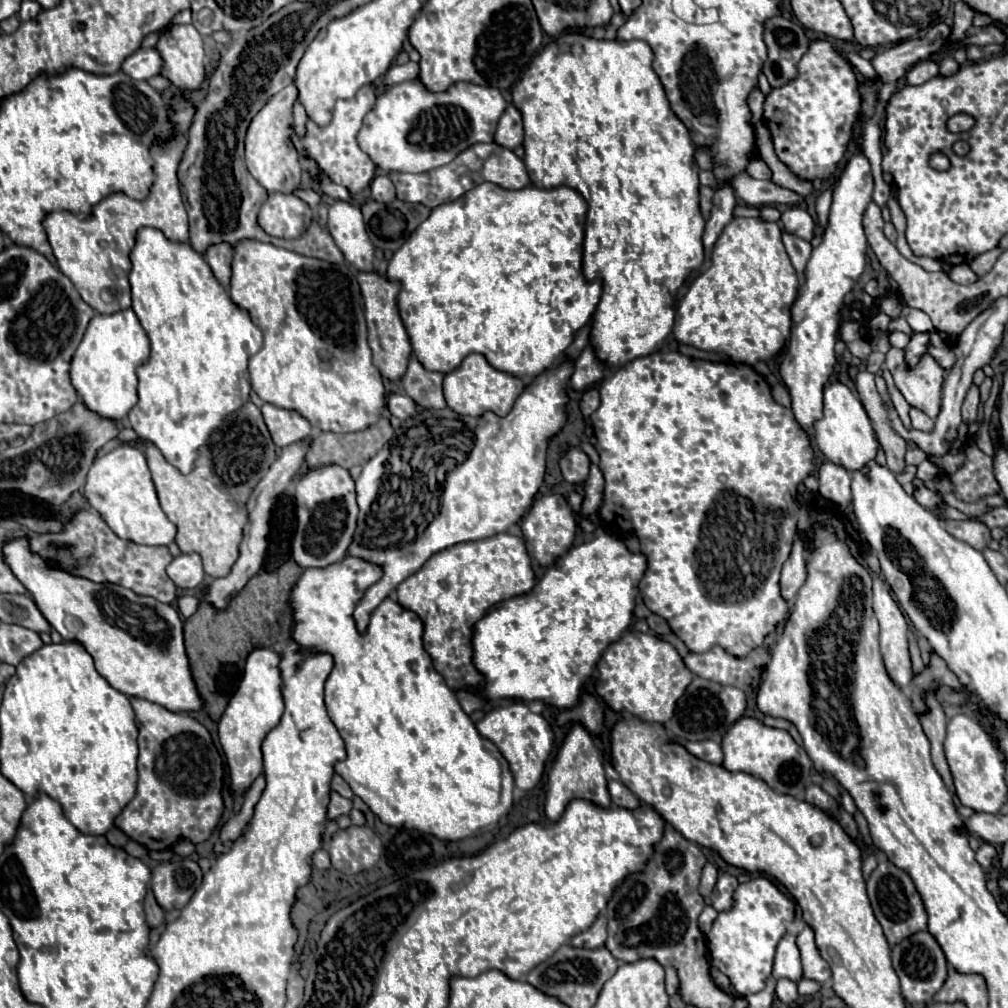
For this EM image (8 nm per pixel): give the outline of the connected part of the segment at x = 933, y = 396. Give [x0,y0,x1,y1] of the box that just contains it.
[885,347,945,419]

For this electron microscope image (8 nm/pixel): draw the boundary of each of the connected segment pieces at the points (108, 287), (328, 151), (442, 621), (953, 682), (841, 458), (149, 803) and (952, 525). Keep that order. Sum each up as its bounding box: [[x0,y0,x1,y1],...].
[[43,95,195,313],[293,85,377,195],[397,533,535,691],[911,653,963,713],[813,381,877,471],[115,699,225,849],[947,521,991,551]]

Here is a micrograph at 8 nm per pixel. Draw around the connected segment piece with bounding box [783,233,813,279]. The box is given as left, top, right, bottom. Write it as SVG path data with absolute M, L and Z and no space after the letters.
M789 233L783 235L783 243L785 243L787 255L789 255L795 271L797 271L797 273L801 275L801 279L803 279L803 269L805 269L805 265L807 265L807 261L809 261L811 251L813 251L811 243L809 243L809 241L803 241L803 239L795 237L795 235L789 235Z

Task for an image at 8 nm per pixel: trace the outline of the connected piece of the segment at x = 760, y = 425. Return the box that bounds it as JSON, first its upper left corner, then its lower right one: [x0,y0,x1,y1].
[591,351,815,657]

